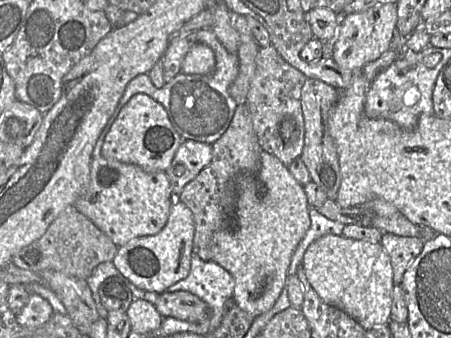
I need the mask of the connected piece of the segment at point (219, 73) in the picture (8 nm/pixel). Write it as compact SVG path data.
M210 28L191 33L196 33L197 42L214 51L213 72L204 75L180 72L161 88L153 85L148 73L139 74L126 86L114 113L120 111L133 96L144 93L163 105L173 128L183 141L193 140L211 145L227 130L238 106L229 93L229 88L238 74L238 53L228 52Z

